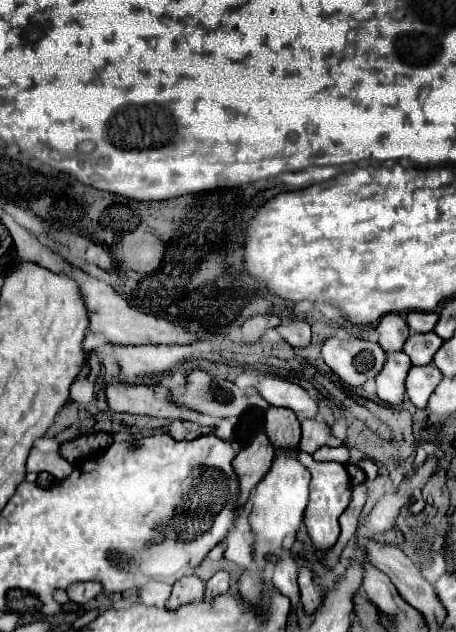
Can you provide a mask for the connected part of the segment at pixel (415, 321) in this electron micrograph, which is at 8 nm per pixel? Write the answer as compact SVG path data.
M411 311L407 315L407 323L409 323L413 333L429 333L429 331L433 331L437 321L439 321L437 313L417 313L417 311Z

